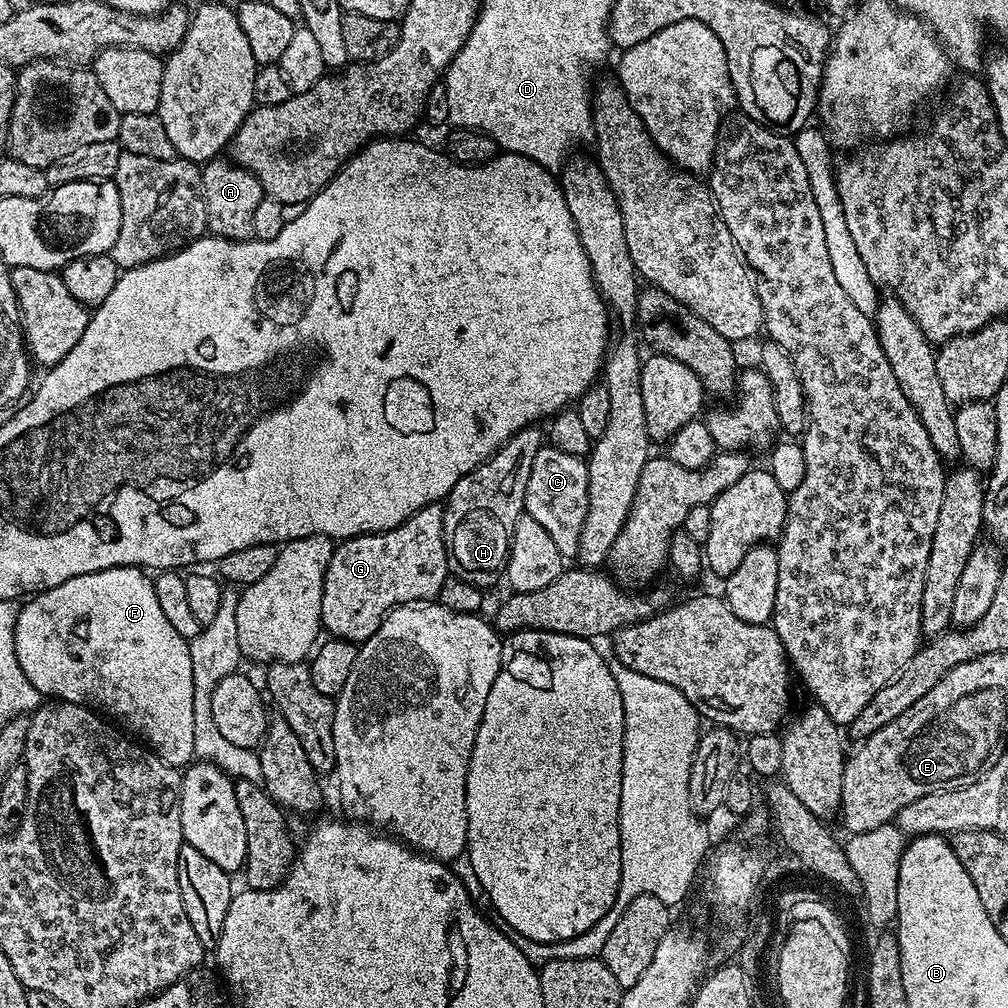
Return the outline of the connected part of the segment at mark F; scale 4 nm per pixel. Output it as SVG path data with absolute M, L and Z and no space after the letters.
M135 566L98 570L94 574L70 578L62 582L62 586L35 593L20 604L14 650L18 654L18 664L41 697L99 710L143 741L171 768L183 769L193 763L196 756L194 674L190 670L188 641L170 626L166 614L162 614L158 594L154 594L153 577L147 571Z

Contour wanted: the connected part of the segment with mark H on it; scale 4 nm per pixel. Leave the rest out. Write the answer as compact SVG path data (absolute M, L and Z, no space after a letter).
M543 427L524 428L511 436L486 463L480 464L473 472L461 478L454 490L450 490L443 509L444 541L448 547L448 571L451 575L482 589L487 589L488 584L496 584L499 580L501 583L508 570L508 551L512 545L514 526L518 518L525 515L526 482L530 482L534 458L538 458L540 449L545 447L545 444L546 432Z

